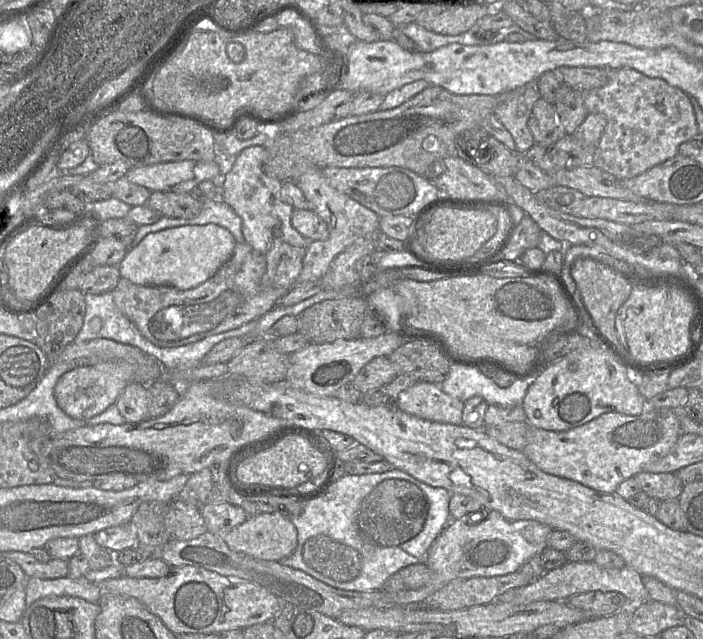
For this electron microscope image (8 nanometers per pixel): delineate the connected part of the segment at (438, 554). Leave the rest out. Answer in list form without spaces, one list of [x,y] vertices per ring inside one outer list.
[[[490,510],[487,518],[477,525],[468,525],[461,519],[449,520],[449,525],[441,532],[430,547],[424,561],[431,571],[429,583],[413,590],[401,590],[387,593],[398,605],[421,605],[425,599],[449,582],[458,578],[495,577],[504,576],[518,571],[523,564],[540,554],[547,548],[547,538],[553,531],[547,525],[535,520],[509,521],[499,512]]]

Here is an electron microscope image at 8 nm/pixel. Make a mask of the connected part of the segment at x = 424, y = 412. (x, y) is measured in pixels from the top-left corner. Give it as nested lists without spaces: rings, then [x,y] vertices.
[[[416,382],[399,393],[396,407],[424,420],[463,425],[464,402],[446,394],[439,384]]]

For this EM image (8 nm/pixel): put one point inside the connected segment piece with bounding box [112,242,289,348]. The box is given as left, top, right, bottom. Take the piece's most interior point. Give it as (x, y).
(167, 317)

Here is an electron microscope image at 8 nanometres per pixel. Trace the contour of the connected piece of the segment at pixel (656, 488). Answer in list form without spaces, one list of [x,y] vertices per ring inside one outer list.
[[[640,472],[634,476],[640,491],[659,501],[676,500],[684,484],[674,473]]]

